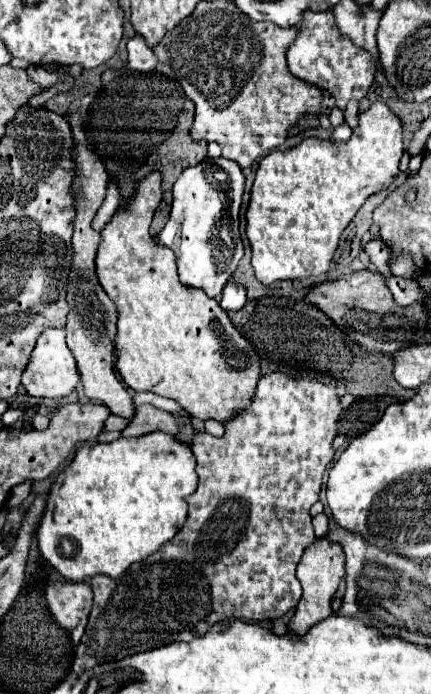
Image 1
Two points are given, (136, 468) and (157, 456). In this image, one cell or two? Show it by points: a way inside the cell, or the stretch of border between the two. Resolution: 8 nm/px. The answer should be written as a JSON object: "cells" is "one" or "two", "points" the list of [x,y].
{"cells":"one","points":[[144,461],[155,463]]}

